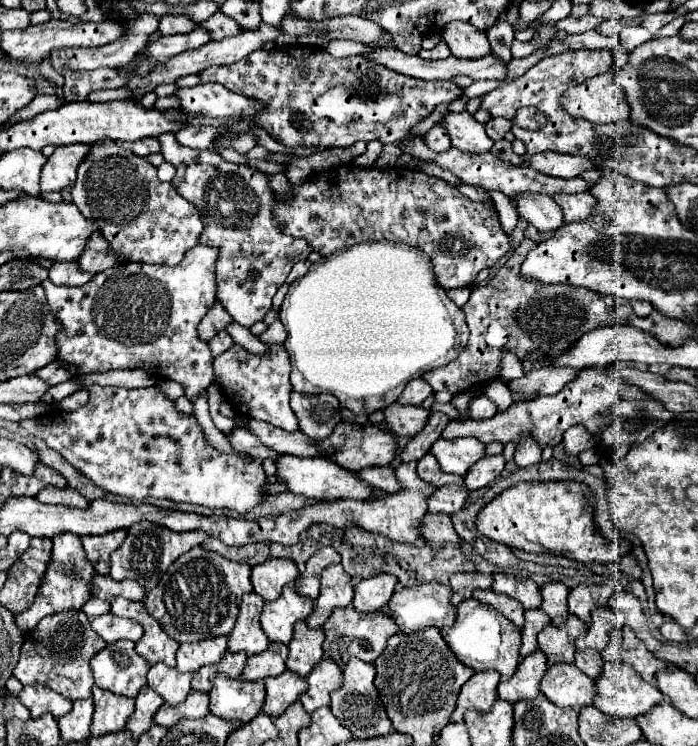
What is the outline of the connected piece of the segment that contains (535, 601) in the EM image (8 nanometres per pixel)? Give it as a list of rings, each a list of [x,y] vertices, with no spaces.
[[[493,575],[491,591],[505,593],[513,599],[517,599],[525,609],[537,609],[541,607],[541,593],[539,587],[529,577],[515,577],[515,575]]]

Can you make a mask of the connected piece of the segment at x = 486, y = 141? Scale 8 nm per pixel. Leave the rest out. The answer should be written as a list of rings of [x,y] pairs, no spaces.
[[[447,111],[447,113],[443,113],[439,123],[447,129],[451,145],[461,151],[483,153],[493,147],[493,141],[487,137],[485,127],[481,123],[477,123],[475,117],[467,111],[463,111],[463,113]]]

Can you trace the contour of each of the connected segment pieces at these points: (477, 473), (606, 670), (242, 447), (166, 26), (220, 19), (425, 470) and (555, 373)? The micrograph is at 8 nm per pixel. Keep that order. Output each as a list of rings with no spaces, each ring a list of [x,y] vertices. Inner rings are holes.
[[[503,455],[483,457],[481,461],[477,461],[477,465],[473,465],[473,469],[469,469],[469,477],[465,477],[465,485],[469,485],[469,489],[481,489],[491,485],[501,475],[505,463],[507,461]]]
[[[613,663],[603,665],[603,671],[597,677],[595,687],[597,687],[597,695],[593,699],[593,705],[599,711],[603,711],[607,715],[615,715],[615,717],[635,719],[641,713],[647,713],[651,707],[655,707],[657,703],[663,701],[663,693],[653,683],[647,683],[641,677],[637,677],[637,673],[627,663],[619,663],[615,667],[613,667]]]
[[[235,428],[226,437],[235,450],[246,452],[255,458],[270,458],[274,461],[280,455],[272,448],[262,444],[256,436],[246,429]]]
[[[165,15],[159,19],[159,33],[161,35],[189,33],[189,29],[193,29],[193,21],[185,15]]]
[[[221,11],[213,13],[207,21],[203,21],[203,25],[205,25],[205,29],[209,29],[209,27],[211,27],[211,29],[209,29],[209,33],[217,31],[217,33],[213,35],[213,41],[225,39],[225,35],[233,37],[233,35],[241,33],[241,27],[237,25],[237,21],[233,21],[233,17],[229,17],[229,15],[221,13]]]
[[[427,453],[423,459],[419,459],[417,474],[423,481],[427,481],[427,483],[431,483],[436,487],[449,485],[453,481],[451,473],[441,471],[441,467],[439,467],[437,459],[433,457],[433,453]]]
[[[539,367],[531,369],[525,377],[509,383],[513,393],[529,393],[529,395],[553,395],[561,391],[569,381],[579,375],[579,369],[559,369],[559,367]]]

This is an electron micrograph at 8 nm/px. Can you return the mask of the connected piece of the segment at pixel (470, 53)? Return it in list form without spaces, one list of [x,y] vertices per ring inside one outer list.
[[[465,23],[447,25],[441,37],[447,41],[451,55],[457,59],[479,59],[489,55],[487,35],[481,33],[479,29],[473,29],[473,25]]]

